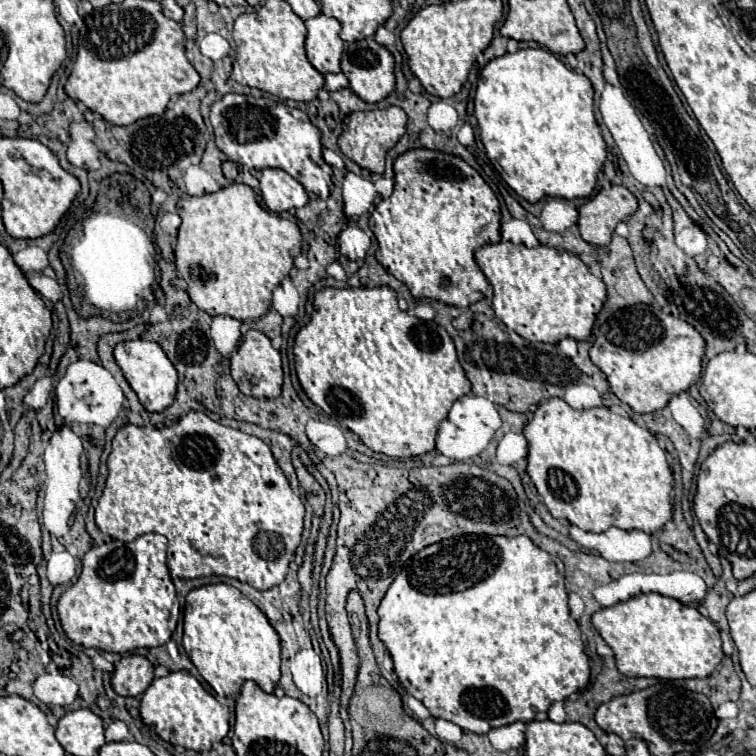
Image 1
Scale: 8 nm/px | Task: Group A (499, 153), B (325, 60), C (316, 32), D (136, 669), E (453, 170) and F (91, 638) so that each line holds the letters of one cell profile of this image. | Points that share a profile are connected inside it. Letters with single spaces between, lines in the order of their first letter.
A
B C
D
E
F

